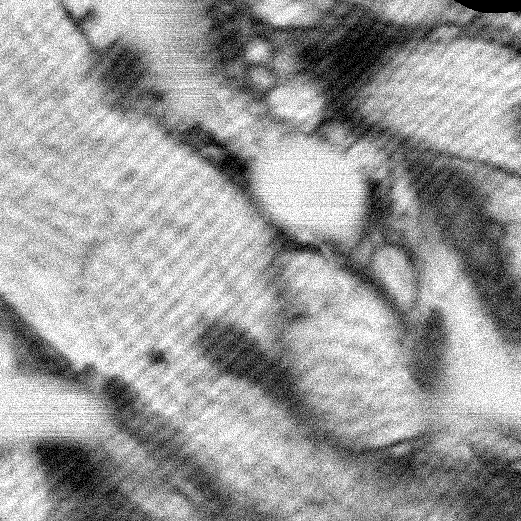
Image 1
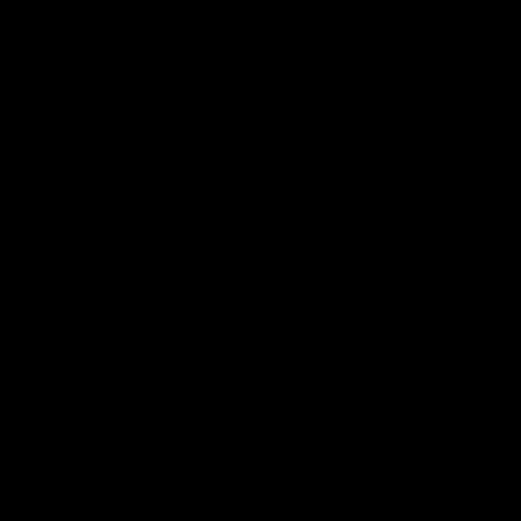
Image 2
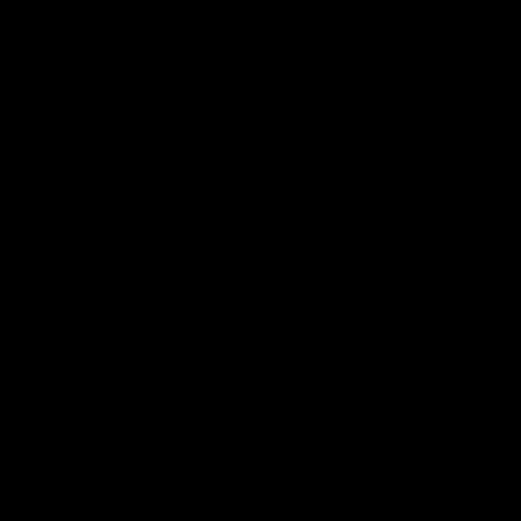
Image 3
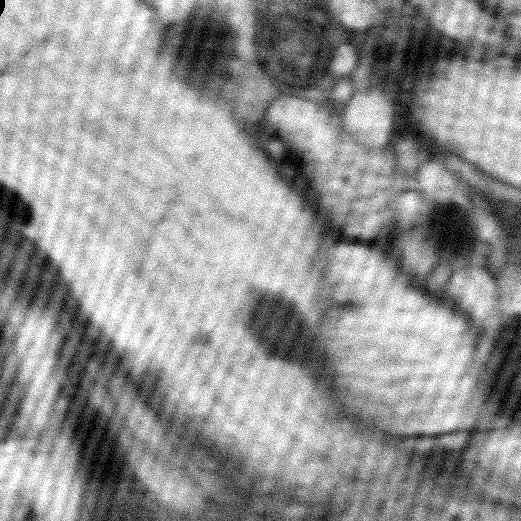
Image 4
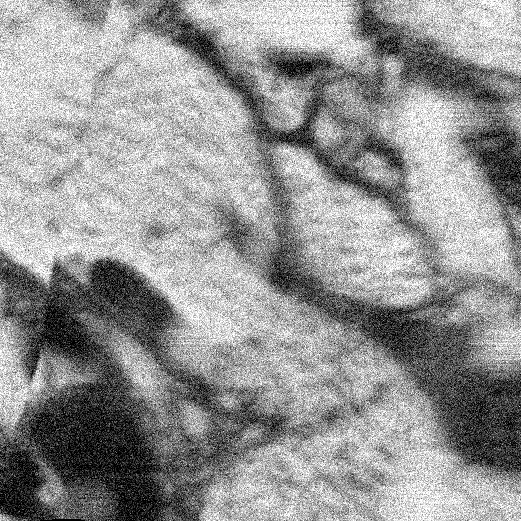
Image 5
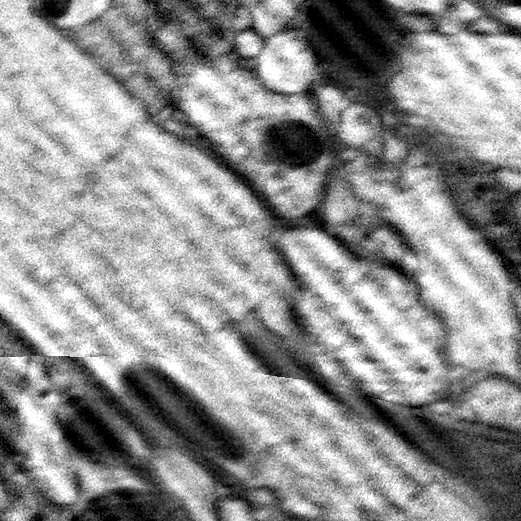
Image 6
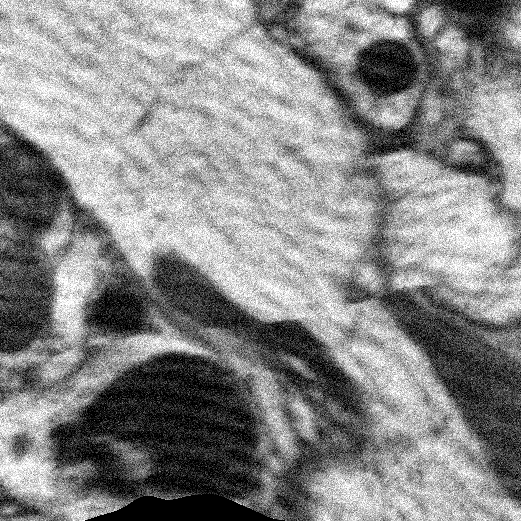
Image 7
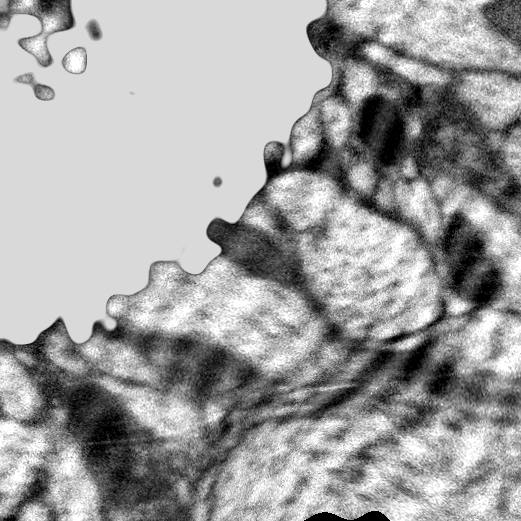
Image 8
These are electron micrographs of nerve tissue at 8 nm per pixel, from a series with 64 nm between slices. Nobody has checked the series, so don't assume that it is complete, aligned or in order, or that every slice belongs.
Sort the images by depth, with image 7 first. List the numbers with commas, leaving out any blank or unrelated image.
7, 6, 5, 1, 4, 8

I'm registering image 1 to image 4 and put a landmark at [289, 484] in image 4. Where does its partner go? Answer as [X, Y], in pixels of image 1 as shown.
[258, 499]

